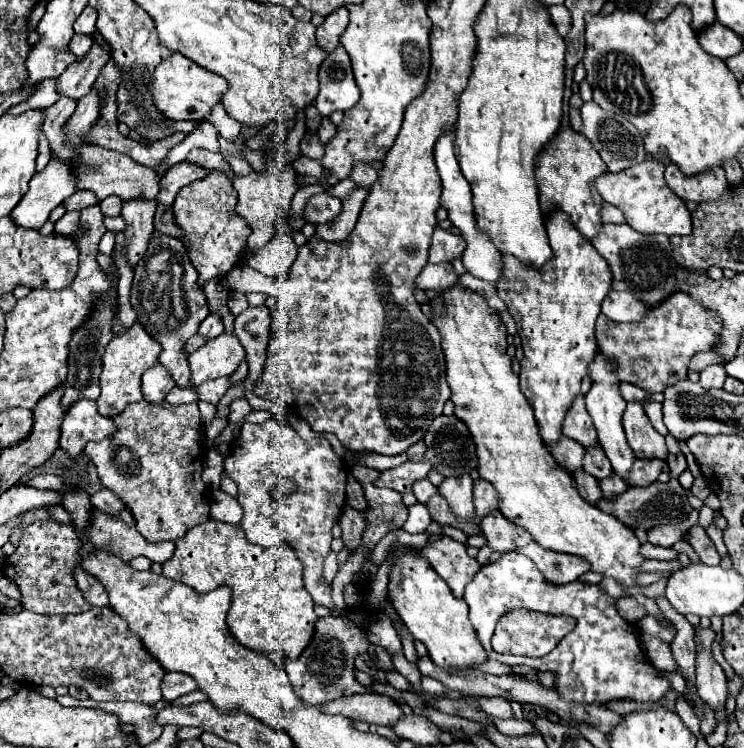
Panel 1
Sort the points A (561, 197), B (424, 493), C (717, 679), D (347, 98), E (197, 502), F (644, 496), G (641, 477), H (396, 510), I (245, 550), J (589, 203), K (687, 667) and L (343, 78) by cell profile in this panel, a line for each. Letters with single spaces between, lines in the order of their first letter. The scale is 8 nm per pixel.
A J
B
C
D L
E
F
G
H
I
K

